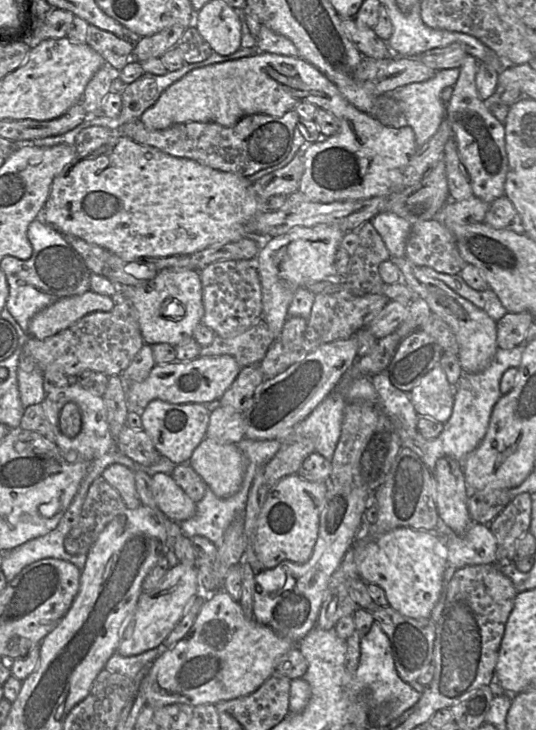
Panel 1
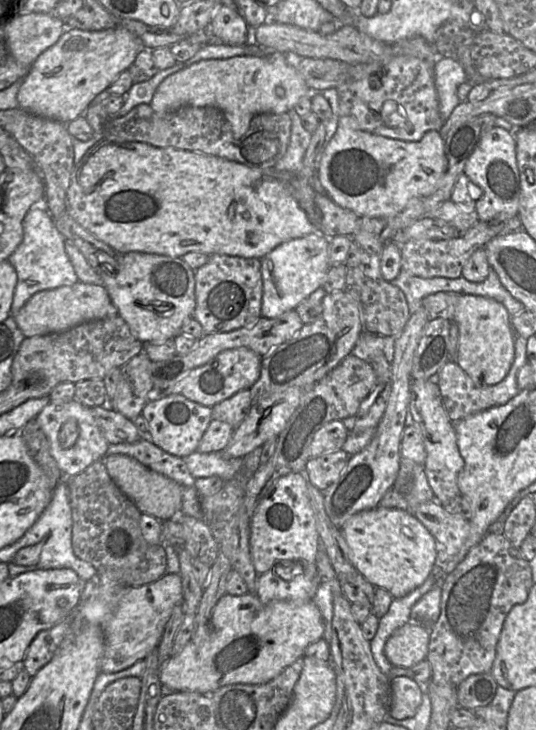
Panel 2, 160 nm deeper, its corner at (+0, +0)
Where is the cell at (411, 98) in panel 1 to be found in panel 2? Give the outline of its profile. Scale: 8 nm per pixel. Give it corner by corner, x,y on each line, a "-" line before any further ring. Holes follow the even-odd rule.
438,57
434,67
434,83
439,102
439,114
445,121
461,102
457,88
468,80
462,66
451,58

